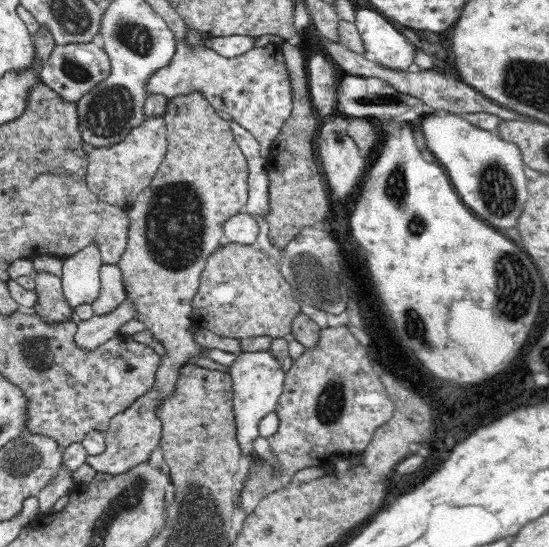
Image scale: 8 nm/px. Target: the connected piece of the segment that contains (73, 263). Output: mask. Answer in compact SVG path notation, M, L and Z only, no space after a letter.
M95 244L65 258L62 274L63 293L67 303L83 321L93 317L92 303L98 298L101 281L99 269L103 260Z

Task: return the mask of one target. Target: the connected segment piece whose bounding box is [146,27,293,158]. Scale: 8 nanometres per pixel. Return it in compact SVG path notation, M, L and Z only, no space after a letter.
M186 28L185 38L176 45L176 52L169 65L158 69L147 80L147 94L163 94L168 98L182 96L187 93L202 93L213 105L214 111L220 114L228 114L231 120L240 123L260 143L261 155L268 158L269 148L273 145L274 139L281 131L283 124L289 119L293 109L293 96L291 95L291 84L288 78L287 64L280 44L270 43L265 47L254 47L244 54L226 58L214 52L208 45L208 40L200 31Z

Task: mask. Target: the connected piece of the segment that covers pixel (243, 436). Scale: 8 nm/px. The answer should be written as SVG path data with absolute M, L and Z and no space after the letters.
M269 350L242 352L231 365L229 375L233 383L233 413L237 441L244 458L253 461L257 455L254 442L260 437L272 436L279 427L276 410L285 383L285 374L280 361Z

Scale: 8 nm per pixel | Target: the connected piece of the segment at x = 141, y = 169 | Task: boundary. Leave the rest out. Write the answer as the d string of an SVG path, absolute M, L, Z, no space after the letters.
M147 117L133 128L118 144L109 147L89 147L87 150L86 182L90 191L104 203L120 209L130 208L135 198L153 180L168 148L167 128L164 117Z

